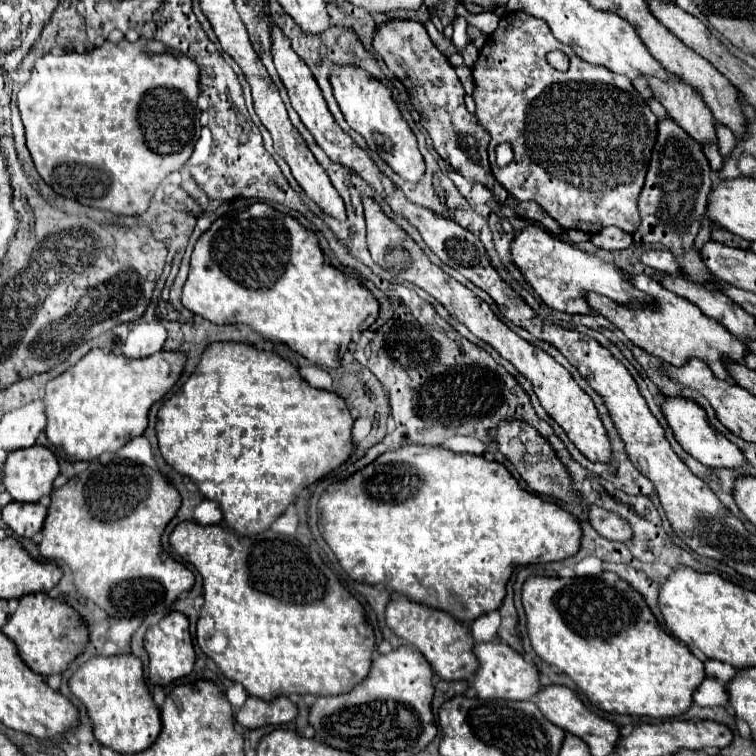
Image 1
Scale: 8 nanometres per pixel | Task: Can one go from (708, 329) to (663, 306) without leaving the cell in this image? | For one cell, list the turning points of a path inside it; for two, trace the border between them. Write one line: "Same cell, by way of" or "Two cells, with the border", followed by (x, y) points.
Same cell, by way of (685, 325)

